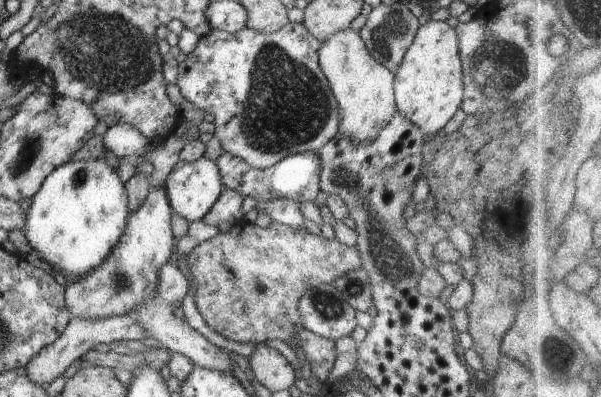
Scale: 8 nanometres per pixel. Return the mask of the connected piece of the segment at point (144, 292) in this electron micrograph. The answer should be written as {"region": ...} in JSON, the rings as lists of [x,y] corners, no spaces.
{"region":[[[166,186],[151,188],[142,206],[135,212],[129,212],[125,232],[106,260],[102,260],[102,264],[98,264],[84,278],[67,284],[65,304],[70,315],[90,320],[123,316],[134,312],[142,302],[154,299],[158,290],[160,266],[167,264],[174,254],[176,240],[171,228],[172,214],[174,212],[168,202]]]}

